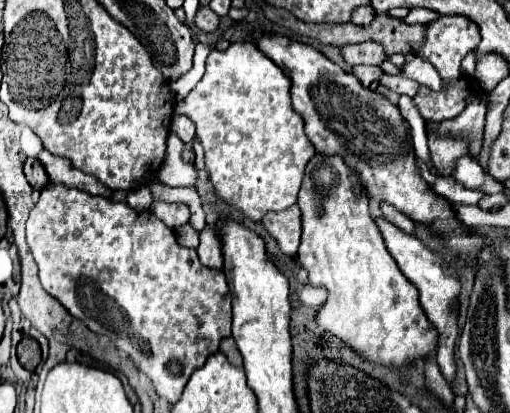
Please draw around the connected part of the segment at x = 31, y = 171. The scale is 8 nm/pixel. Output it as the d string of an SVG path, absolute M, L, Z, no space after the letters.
M29 158L25 162L25 176L27 182L33 186L33 190L43 190L45 186L49 186L49 176L45 174L43 166L35 162L35 158Z

